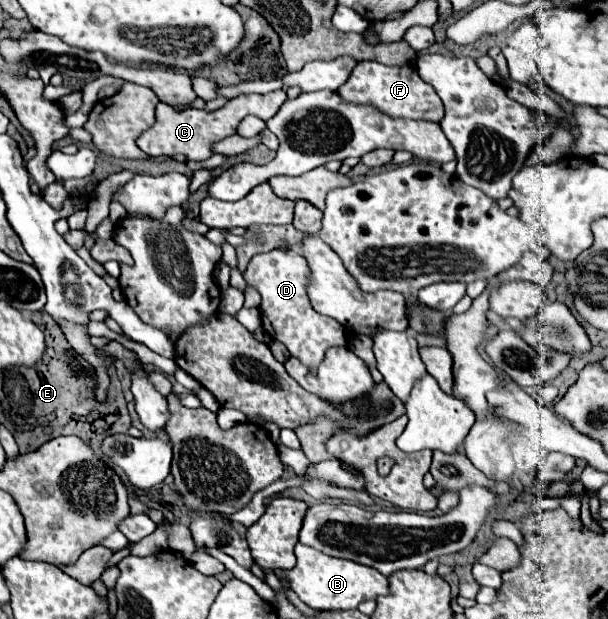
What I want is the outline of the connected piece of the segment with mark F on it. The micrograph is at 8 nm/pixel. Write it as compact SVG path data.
M361 62L359 68L351 74L351 80L339 88L339 94L347 102L357 104L371 104L383 110L385 114L393 118L413 118L413 120L431 120L441 122L443 120L443 102L437 96L437 92L421 80L415 66L385 66L379 62Z

